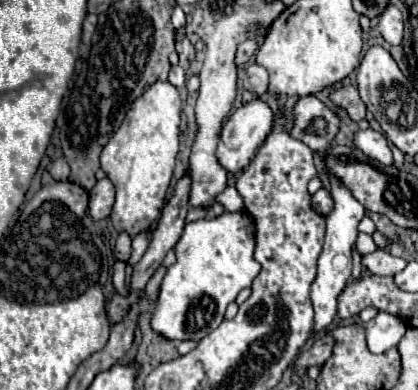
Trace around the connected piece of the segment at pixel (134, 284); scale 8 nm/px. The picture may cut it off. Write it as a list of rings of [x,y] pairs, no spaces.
[[[186,174],[176,182],[172,198],[166,202],[162,216],[154,228],[150,246],[142,260],[136,264],[130,280],[132,290],[144,290],[146,282],[154,274],[154,270],[162,264],[168,250],[176,246],[176,242],[182,236],[182,228],[186,224],[186,212],[188,212],[188,190],[190,190],[190,176]]]

